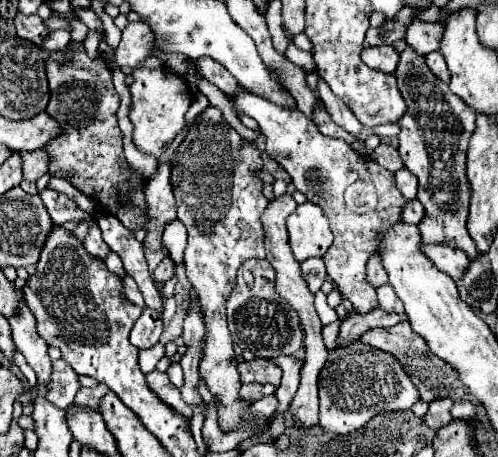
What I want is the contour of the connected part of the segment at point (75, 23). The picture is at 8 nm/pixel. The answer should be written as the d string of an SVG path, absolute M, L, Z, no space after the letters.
M64 18L70 24L70 34L74 38L74 42L82 42L88 34L88 26L82 24L78 18Z

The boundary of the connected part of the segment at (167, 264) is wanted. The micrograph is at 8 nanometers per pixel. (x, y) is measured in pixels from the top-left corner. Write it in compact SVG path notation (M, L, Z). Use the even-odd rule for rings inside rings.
M164 258L160 266L154 270L154 282L168 282L174 276L174 262L172 258Z

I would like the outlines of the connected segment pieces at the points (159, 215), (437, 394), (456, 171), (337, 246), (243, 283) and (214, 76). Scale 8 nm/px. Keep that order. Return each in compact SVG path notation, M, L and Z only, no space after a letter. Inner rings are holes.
M172 162L158 164L156 172L148 178L146 190L144 190L146 202L148 202L148 216L150 216L148 236L144 244L152 250L160 248L164 224L176 218L176 202L174 202L174 194L170 186L170 166Z
M404 320L392 328L370 328L368 332L362 334L360 340L374 346L374 348L380 348L384 352L394 354L398 358L398 362L404 366L406 374L416 384L416 388L420 390L420 396L424 402L432 402L434 398L446 398L452 384L458 380L458 372L448 362L444 362L442 358L438 358L436 354L430 352L424 338L420 334L416 334L414 330L410 330L408 320Z
M410 46L400 54L398 68L394 72L398 86L408 104L400 124L398 152L404 166L418 178L418 200L426 214L418 224L424 244L452 244L468 254L470 260L478 258L474 240L466 230L470 182L466 178L466 150L468 140L476 128L476 114L466 106L448 84L438 80L424 62L422 54L416 54Z
M244 88L232 98L232 102L238 114L246 114L258 122L260 132L266 138L266 154L290 174L296 190L300 190L312 204L324 210L334 234L334 242L324 254L328 276L360 314L376 308L376 290L366 282L366 262L378 246L378 232L384 226L400 220L400 210L406 204L406 198L394 184L394 174L372 158L352 150L344 140L324 136L300 110L282 110L280 106ZM356 180L370 180L378 190L378 206L368 214L354 214L344 204L344 190Z
M250 258L240 266L236 286L226 302L228 330L234 338L234 344L238 344L242 350L250 350L258 358L274 358L282 354L294 356L302 348L302 340L304 340L298 314L284 298L278 296L274 282L276 282L276 274L270 262Z
M198 58L196 66L198 66L198 72L200 72L206 80L210 80L210 82L216 84L218 88L222 88L224 94L234 96L234 94L238 92L240 84L236 82L236 78L234 78L220 62L216 62L216 60L212 60L212 58Z

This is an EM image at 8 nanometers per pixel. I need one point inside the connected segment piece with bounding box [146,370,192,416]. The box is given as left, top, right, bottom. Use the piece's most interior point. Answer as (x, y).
(159, 382)

